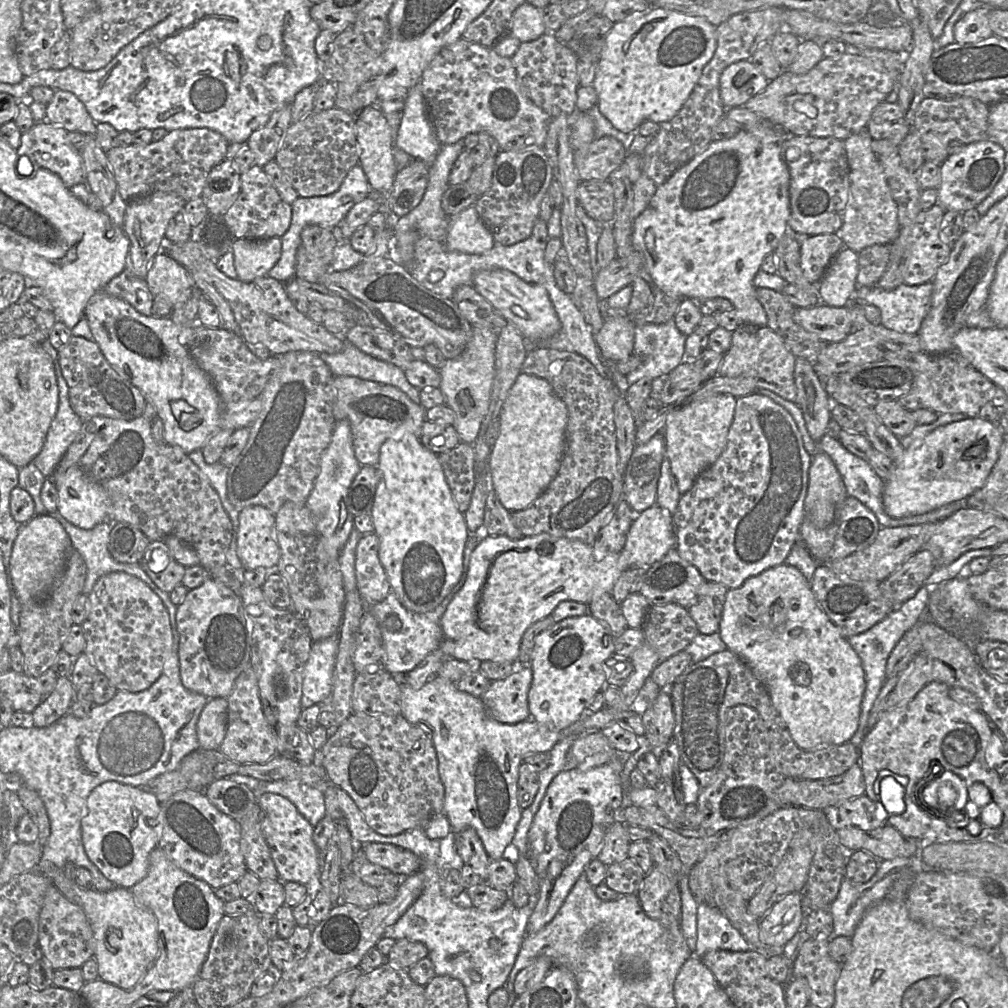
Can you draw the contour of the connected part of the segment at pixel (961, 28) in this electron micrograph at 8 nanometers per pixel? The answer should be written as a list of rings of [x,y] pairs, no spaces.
[[[980,7],[962,15],[954,25],[955,41],[960,44],[974,43],[993,35],[988,20],[988,9],[990,8],[992,7]]]

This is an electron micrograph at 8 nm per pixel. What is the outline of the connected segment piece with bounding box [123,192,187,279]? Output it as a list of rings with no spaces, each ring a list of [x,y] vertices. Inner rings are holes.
[[[155,192],[126,203],[123,231],[129,238],[130,248],[125,268],[145,279],[155,255],[160,252],[160,244],[166,239],[165,232],[170,220],[183,211],[187,202],[174,193]]]

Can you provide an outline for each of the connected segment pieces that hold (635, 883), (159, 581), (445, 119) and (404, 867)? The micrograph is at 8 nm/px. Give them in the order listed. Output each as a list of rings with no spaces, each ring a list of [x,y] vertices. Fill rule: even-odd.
[[[627,857],[606,867],[604,884],[619,894],[636,894],[644,875],[637,863]]]
[[[163,541],[149,543],[141,561],[141,567],[151,580],[164,592],[170,593],[174,588],[181,585],[186,567],[178,563]],[[153,550],[161,550],[168,557],[168,565],[160,572],[151,569],[151,554]]]
[[[461,37],[437,53],[424,70],[420,85],[427,116],[441,145],[479,132],[491,135],[500,151],[543,147],[545,143],[551,117],[522,92],[511,58],[499,56],[492,47]]]
[[[365,843],[358,844],[367,859],[396,874],[409,876],[421,868],[420,858],[412,851],[394,844]]]

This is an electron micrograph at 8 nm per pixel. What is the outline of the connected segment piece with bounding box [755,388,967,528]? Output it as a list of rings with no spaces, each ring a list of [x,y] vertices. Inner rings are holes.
[[[765,388],[757,389],[755,392],[771,398],[774,402],[781,405],[784,409],[787,410],[787,412],[793,417],[798,427],[798,430],[802,437],[804,448],[811,456],[813,456],[819,450],[827,453],[830,456],[843,480],[847,495],[855,497],[867,508],[869,508],[875,514],[878,523],[882,528],[919,525],[924,523],[937,523],[947,518],[957,510],[967,507],[966,500],[958,500],[945,504],[924,514],[911,515],[902,518],[890,517],[886,514],[882,503],[882,494],[885,481],[875,473],[875,471],[866,460],[844,448],[844,446],[838,441],[838,439],[831,433],[826,433],[818,442],[814,441],[806,428],[806,423],[802,411],[796,403],[786,400],[778,394]]]

